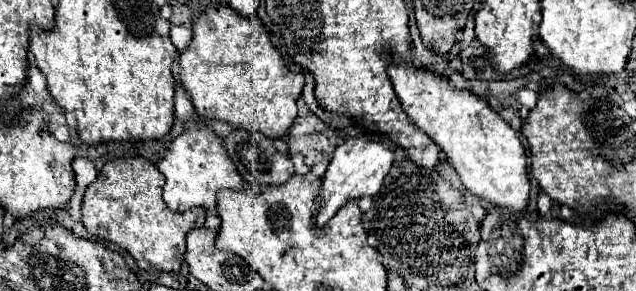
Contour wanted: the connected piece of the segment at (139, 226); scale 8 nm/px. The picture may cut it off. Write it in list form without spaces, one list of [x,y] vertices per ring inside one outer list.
[[[114,160],[108,162],[98,178],[86,188],[82,198],[82,224],[90,236],[102,238],[124,248],[140,270],[152,272],[178,272],[184,262],[186,234],[192,228],[204,226],[206,210],[188,210],[176,214],[164,206],[162,188],[166,178],[160,170],[144,160]]]

